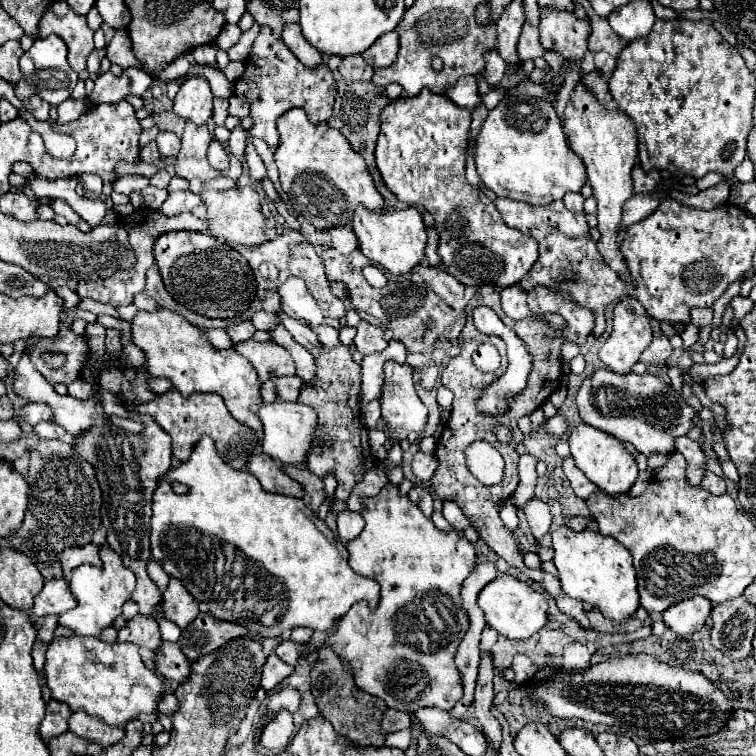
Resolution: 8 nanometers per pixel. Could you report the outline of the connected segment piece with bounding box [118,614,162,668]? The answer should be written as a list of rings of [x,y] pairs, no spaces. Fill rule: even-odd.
[[[134,616],[126,622],[122,630],[118,630],[118,642],[132,642],[140,648],[140,656],[148,668],[154,668],[154,652],[160,646],[160,630],[154,618]]]

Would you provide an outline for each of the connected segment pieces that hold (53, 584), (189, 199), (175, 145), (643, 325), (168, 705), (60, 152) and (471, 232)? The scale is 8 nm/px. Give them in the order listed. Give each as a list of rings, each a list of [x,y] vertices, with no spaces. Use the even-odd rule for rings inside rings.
[[[52,578],[44,584],[42,592],[34,598],[32,614],[34,618],[44,618],[48,614],[62,614],[76,606],[74,596],[70,594],[68,582],[64,578]]]
[[[178,190],[178,192],[168,192],[168,198],[160,206],[160,212],[166,216],[174,216],[174,214],[180,214],[184,210],[192,210],[200,204],[202,204],[200,194],[194,194],[190,190]]]
[[[160,132],[156,142],[158,142],[158,150],[160,150],[162,158],[178,156],[178,152],[180,152],[180,138],[176,134],[172,134],[172,132]]]
[[[628,296],[616,304],[612,312],[612,334],[600,348],[600,360],[614,372],[630,372],[632,364],[638,362],[644,348],[652,342],[650,318],[642,304]]]
[[[166,686],[166,694],[164,694],[164,700],[158,704],[158,712],[170,716],[176,708],[178,708],[178,702],[174,698],[174,690],[170,686]]]
[[[24,109],[19,110],[19,117],[24,118],[42,136],[47,152],[54,158],[69,158],[75,152],[76,141],[69,135],[54,132],[49,121],[37,121]]]
[[[428,88],[424,92],[420,92],[420,96],[414,96],[414,98],[398,98],[398,100],[392,100],[380,114],[380,122],[382,122],[382,130],[380,130],[380,136],[378,136],[378,144],[376,144],[376,166],[378,166],[378,172],[382,174],[388,190],[402,202],[406,204],[416,204],[416,206],[422,206],[426,208],[434,220],[436,220],[436,232],[440,234],[440,246],[438,246],[438,254],[442,258],[442,264],[446,268],[448,274],[452,274],[456,280],[460,280],[462,284],[468,284],[468,286],[482,286],[482,284],[490,284],[490,286],[500,286],[500,288],[506,288],[506,286],[512,286],[512,284],[518,284],[526,272],[532,268],[532,264],[536,262],[538,258],[538,244],[536,240],[532,240],[530,236],[524,236],[520,234],[516,228],[508,228],[500,216],[500,212],[494,208],[492,200],[488,196],[482,198],[482,204],[478,204],[478,190],[472,190],[472,186],[466,182],[464,178],[464,164],[466,164],[466,144],[468,144],[468,130],[470,130],[470,112],[452,104],[444,94],[432,94],[428,92]]]

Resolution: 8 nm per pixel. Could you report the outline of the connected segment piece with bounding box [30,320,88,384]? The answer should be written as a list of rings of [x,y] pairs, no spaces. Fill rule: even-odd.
[[[64,320],[60,325],[69,325],[68,330],[62,330],[54,340],[42,340],[40,344],[32,346],[30,348],[30,358],[32,358],[32,363],[34,368],[48,378],[50,384],[64,383],[70,384],[80,376],[80,370],[88,358],[88,346],[84,342],[82,336],[74,334],[71,331],[70,326],[73,320]],[[46,351],[54,352],[54,354],[64,354],[66,356],[66,362],[62,368],[59,370],[50,369],[43,359],[43,354]]]

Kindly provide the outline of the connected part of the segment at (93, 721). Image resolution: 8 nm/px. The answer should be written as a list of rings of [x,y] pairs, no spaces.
[[[78,710],[68,720],[68,730],[76,734],[78,738],[90,740],[100,744],[102,748],[108,748],[110,744],[118,742],[124,736],[124,728],[120,726],[108,726],[98,718],[90,718],[86,712]]]

